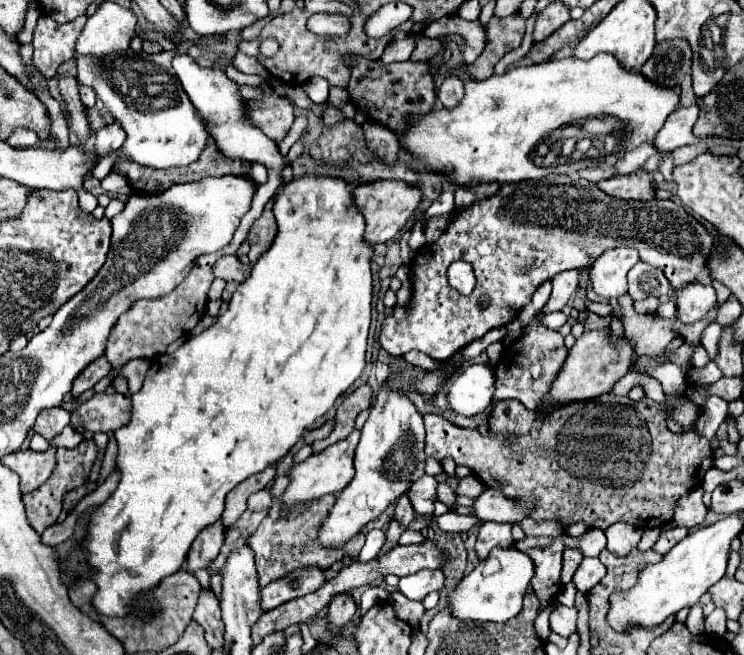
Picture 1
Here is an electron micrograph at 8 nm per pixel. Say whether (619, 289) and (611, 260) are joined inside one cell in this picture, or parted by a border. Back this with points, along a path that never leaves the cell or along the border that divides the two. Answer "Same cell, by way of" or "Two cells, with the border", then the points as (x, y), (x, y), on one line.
Same cell, by way of (619, 273)

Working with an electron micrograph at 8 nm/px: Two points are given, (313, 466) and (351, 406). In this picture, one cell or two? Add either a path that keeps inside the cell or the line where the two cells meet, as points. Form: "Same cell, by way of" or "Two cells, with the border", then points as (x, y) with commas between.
Two cells, with the border (314, 454), (321, 453), (326, 447), (346, 439), (355, 429)

